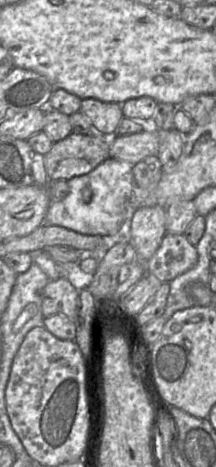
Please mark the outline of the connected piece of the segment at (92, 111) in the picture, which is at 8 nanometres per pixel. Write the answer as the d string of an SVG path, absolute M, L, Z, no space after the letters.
M87 98L81 100L79 111L91 120L93 130L98 134L104 136L118 135L117 128L124 117L121 104Z

